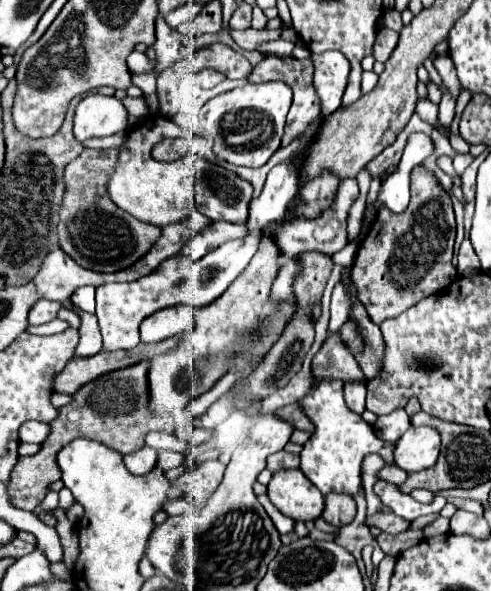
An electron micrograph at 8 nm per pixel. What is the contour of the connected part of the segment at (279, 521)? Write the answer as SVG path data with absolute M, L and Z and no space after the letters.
M264 494L264 496L258 496L258 500L260 500L260 504L264 506L264 510L268 512L268 516L272 518L272 522L274 522L274 526L278 528L278 532L280 532L280 534L288 534L288 532L292 532L292 530L294 530L294 522L292 522L288 516L280 514L280 512L278 512L278 508L268 500L268 496L266 496L266 494Z

